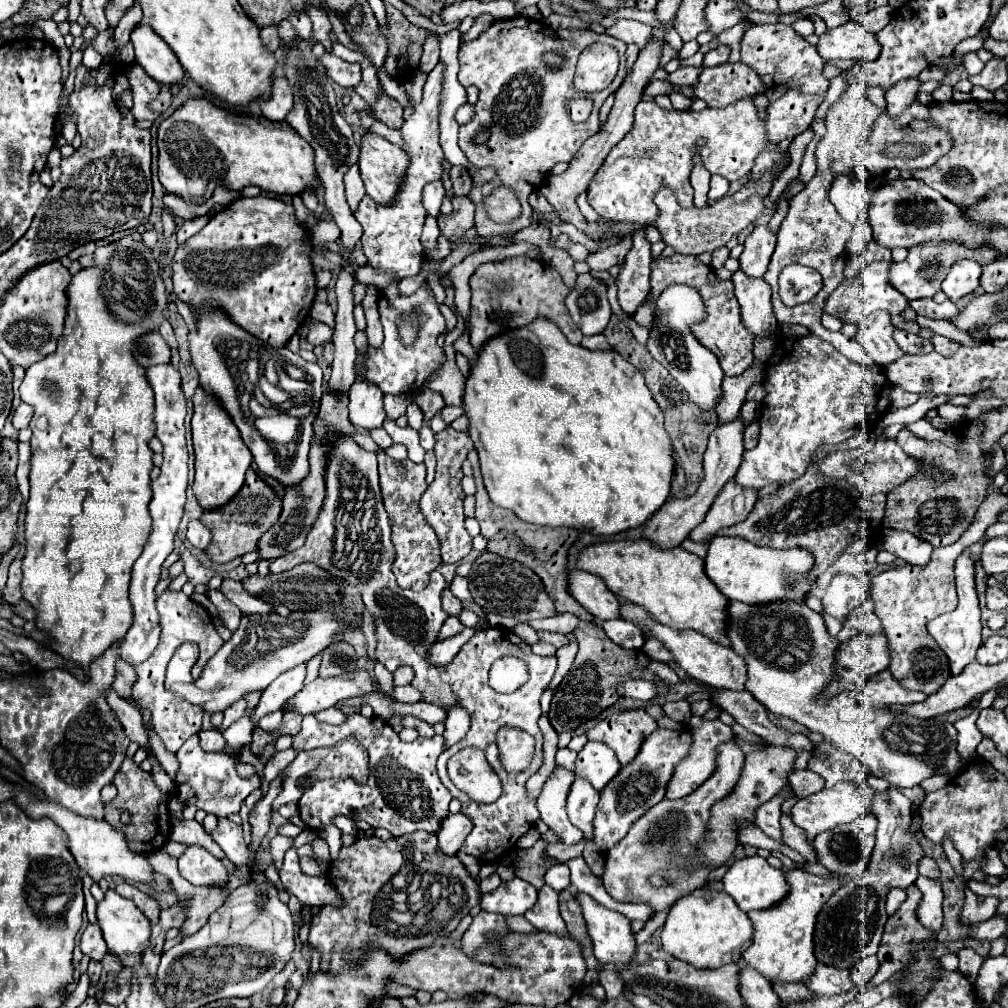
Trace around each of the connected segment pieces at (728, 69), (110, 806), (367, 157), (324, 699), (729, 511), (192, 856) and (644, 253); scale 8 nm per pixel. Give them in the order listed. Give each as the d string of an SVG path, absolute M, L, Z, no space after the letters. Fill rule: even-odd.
M742 62L704 68L700 82L694 86L696 98L702 98L708 108L726 108L736 100L754 98L764 90L760 76Z
M126 758L122 768L118 770L118 774L114 776L114 784L118 788L118 796L104 804L104 820L110 822L112 826L120 828L120 814L128 812L130 814L130 824L134 828L126 828L124 826L124 834L128 836L128 844L130 848L134 848L136 852L156 852L164 846L164 842L168 842L170 838L170 814L168 814L168 796L154 784L152 774L140 770L138 764L132 762L132 758Z
M364 130L360 136L360 174L370 198L388 204L408 168L408 154L390 144L384 136Z
M358 668L356 672L348 672L348 674L334 676L334 678L316 678L312 684L302 688L288 702L294 706L294 712L314 714L324 708L336 706L340 700L370 694L376 690L378 688L372 682L370 674Z
M728 480L728 484L720 490L720 496L712 502L702 524L694 528L690 538L694 542L704 542L708 536L716 534L720 528L728 528L746 520L758 500L758 492L754 488L740 488L740 484Z
M190 846L178 858L180 874L194 886L226 886L230 882L230 874L222 860L214 858L208 850L200 846Z
M644 230L632 236L634 246L626 254L624 266L616 276L618 286L618 304L630 316L650 292L650 244L644 238Z

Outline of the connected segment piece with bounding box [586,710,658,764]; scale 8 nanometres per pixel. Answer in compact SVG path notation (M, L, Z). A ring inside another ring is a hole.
M628 710L610 714L608 718L600 720L594 728L588 730L586 736L588 740L610 746L616 752L620 764L630 764L640 752L640 744L656 728L658 724L644 710Z

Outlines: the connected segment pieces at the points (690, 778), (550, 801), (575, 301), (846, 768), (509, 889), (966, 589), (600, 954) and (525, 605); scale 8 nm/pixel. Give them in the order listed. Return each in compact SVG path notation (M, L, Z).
M694 716L694 718L690 720L688 728L690 728L690 734L692 734L692 748L690 748L688 756L686 756L684 760L680 760L680 764L676 766L676 772L672 772L672 780L668 782L668 792L666 792L666 796L664 796L666 800L684 798L684 796L688 796L690 792L694 792L700 782L708 780L710 774L712 774L714 768L716 768L716 762L714 762L714 758L716 758L716 746L722 744L722 742L726 742L726 740L730 740L730 738L734 738L730 726L722 724L720 720L704 722L700 716Z
M556 768L554 774L546 780L544 790L536 802L544 824L558 836L562 844L568 846L578 844L584 838L582 832L570 824L566 814L566 796L572 780L574 780L572 772L568 772L566 768Z
M590 274L578 276L576 288L570 290L566 298L566 308L574 324L578 324L584 336L602 334L612 316L612 310L606 298L606 286L600 280L592 278Z
M830 742L816 744L808 770L824 778L824 790L832 788L838 782L854 782L856 786L864 786L868 780L868 770L864 768L864 764L836 750Z
M514 878L510 882L502 882L496 892L484 894L480 900L480 908L486 912L496 912L502 916L524 914L536 904L536 888L526 880Z
M966 548L958 558L956 558L956 588L958 588L958 606L954 612L942 614L936 620L928 624L928 632L932 638L938 642L938 646L946 652L950 660L950 672L952 676L960 674L966 664L976 660L976 650L980 648L980 634L982 634L982 624L980 624L980 606L978 606L978 592L976 592L976 582L974 582L974 558L972 552Z
M578 892L576 898L582 906L588 934L594 944L594 956L600 960L600 964L630 964L638 950L630 920L614 910L604 908L582 892Z
M482 552L476 558L472 570L468 572L468 584L474 602L480 604L480 608L484 608L486 612L518 618L522 622L554 616L554 602L546 594L542 580L530 568L524 568L522 564L496 556L492 552Z

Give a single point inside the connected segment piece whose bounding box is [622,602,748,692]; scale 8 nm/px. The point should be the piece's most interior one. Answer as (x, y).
(709, 663)

